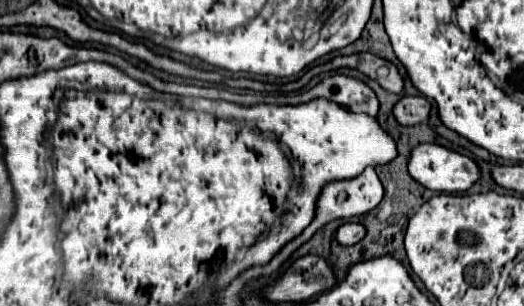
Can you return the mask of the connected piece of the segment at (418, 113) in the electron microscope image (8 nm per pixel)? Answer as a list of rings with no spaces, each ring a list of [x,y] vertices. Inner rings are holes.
[[[402,96],[394,106],[394,116],[402,126],[416,126],[428,120],[432,104],[424,96]]]

